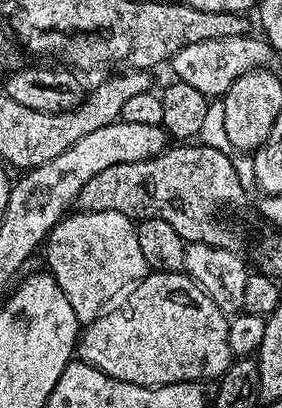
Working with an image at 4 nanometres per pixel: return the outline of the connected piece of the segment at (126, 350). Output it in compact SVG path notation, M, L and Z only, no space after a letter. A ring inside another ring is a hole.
M150 271L134 284L125 299L126 303L119 302L103 310L98 318L81 328L76 348L77 358L81 362L116 377L118 381L128 381L141 387L202 383L206 379L217 381L230 368L235 358L228 345L230 319L189 275L182 271Z

